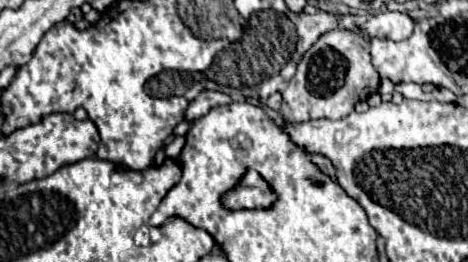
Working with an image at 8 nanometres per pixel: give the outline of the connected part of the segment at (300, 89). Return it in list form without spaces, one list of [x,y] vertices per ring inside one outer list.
[[[349,30],[325,32],[297,64],[297,74],[283,90],[281,114],[289,122],[305,122],[313,118],[339,120],[355,110],[355,104],[367,100],[379,90],[379,74],[371,64],[369,42],[361,34]]]

